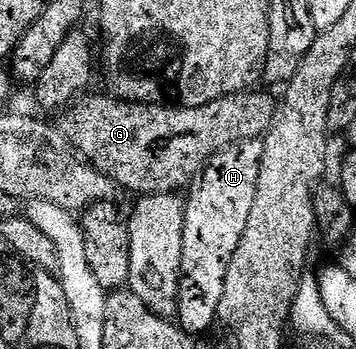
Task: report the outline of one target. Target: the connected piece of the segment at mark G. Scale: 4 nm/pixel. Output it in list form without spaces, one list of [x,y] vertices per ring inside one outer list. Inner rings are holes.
[[[260,89],[227,95],[218,101],[210,101],[197,107],[129,103],[105,95],[92,95],[89,99],[84,97],[72,103],[63,112],[62,130],[71,139],[80,158],[102,172],[107,179],[111,179],[117,188],[125,187],[126,190],[133,191],[136,197],[183,192],[218,152],[225,151],[230,145],[264,136],[278,110],[277,100],[263,95]]]

